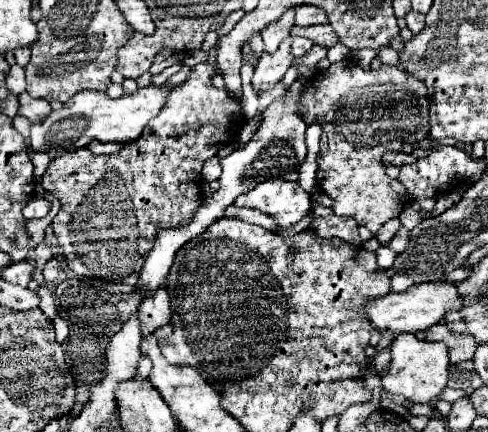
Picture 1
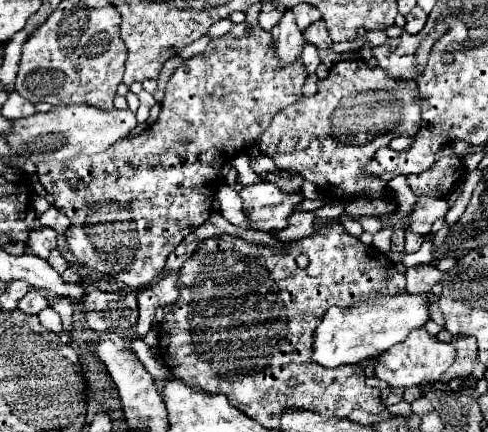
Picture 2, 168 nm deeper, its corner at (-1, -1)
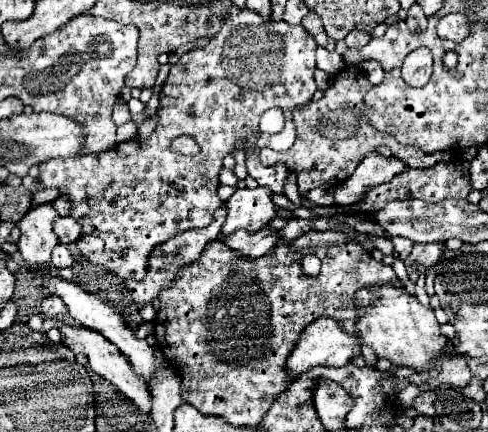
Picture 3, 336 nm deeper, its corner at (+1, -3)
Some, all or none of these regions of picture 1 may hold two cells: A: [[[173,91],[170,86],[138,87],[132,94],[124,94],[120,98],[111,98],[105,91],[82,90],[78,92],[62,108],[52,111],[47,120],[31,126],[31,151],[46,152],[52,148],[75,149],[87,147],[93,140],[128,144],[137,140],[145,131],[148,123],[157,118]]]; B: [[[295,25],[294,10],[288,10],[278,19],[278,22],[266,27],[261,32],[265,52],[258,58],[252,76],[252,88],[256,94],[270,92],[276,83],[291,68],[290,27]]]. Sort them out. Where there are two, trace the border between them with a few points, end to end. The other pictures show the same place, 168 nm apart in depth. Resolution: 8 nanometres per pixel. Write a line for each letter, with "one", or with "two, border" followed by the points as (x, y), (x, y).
A: one
B: two, border (289, 37), (286, 37), (271, 53), (265, 52)

